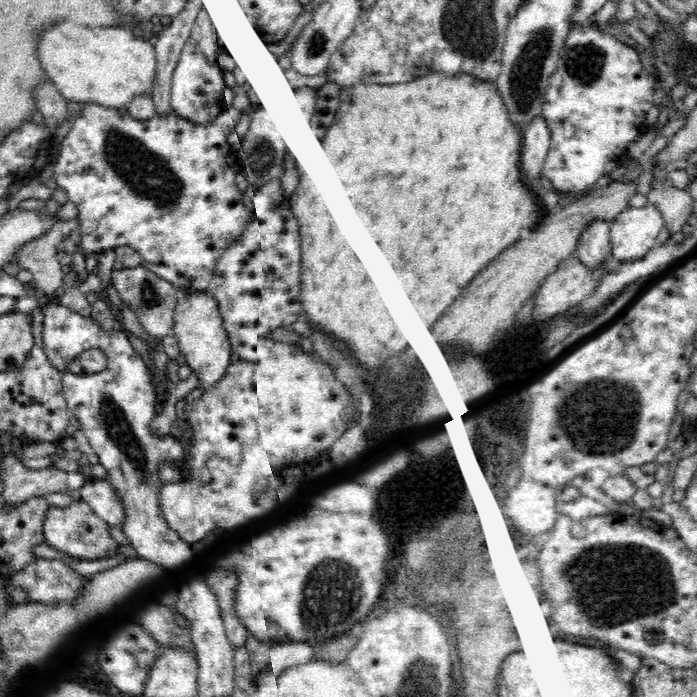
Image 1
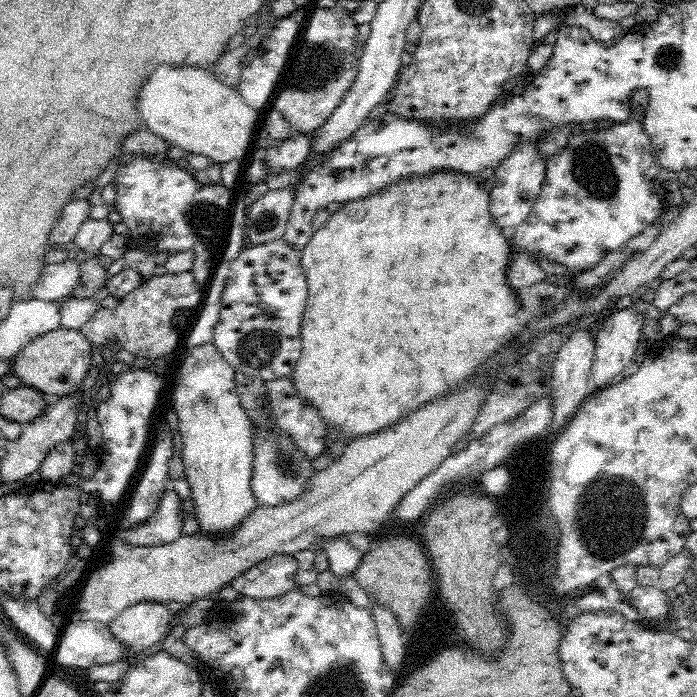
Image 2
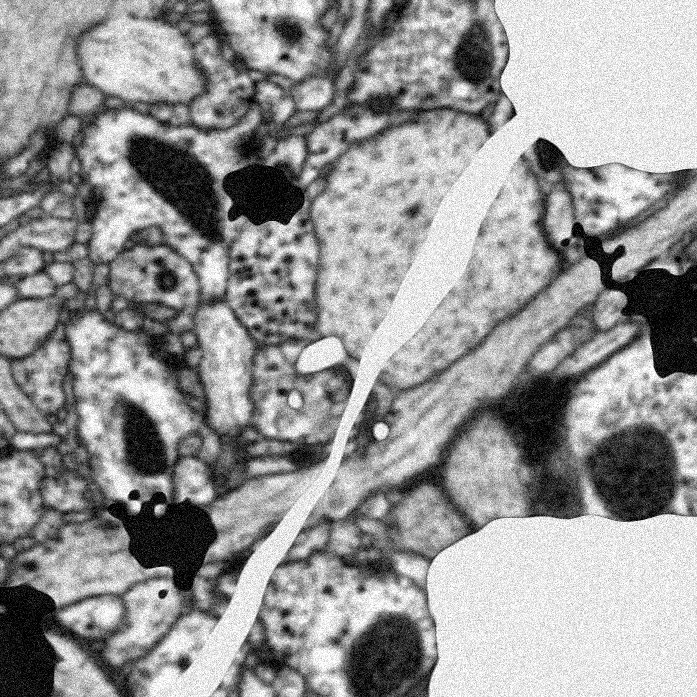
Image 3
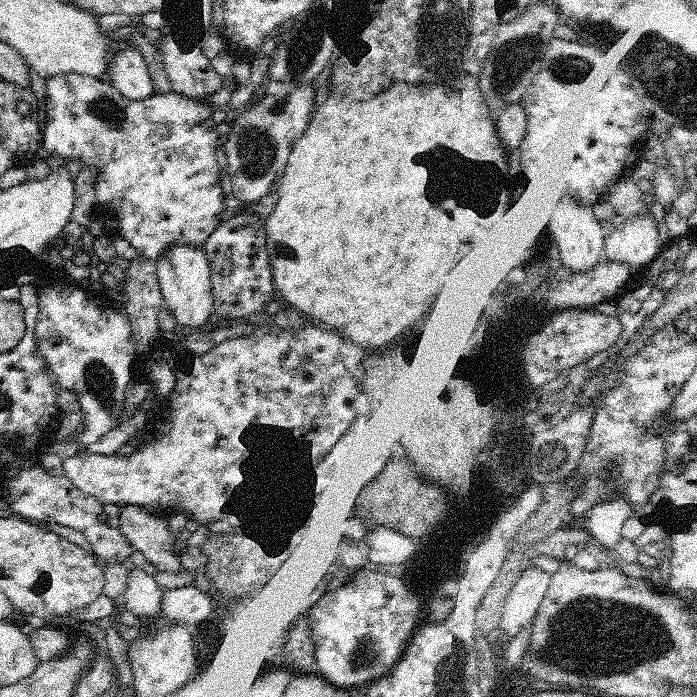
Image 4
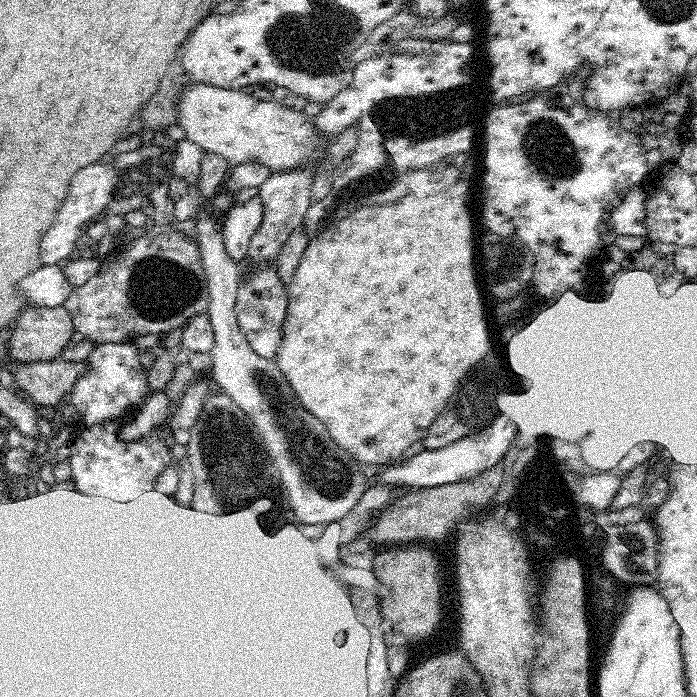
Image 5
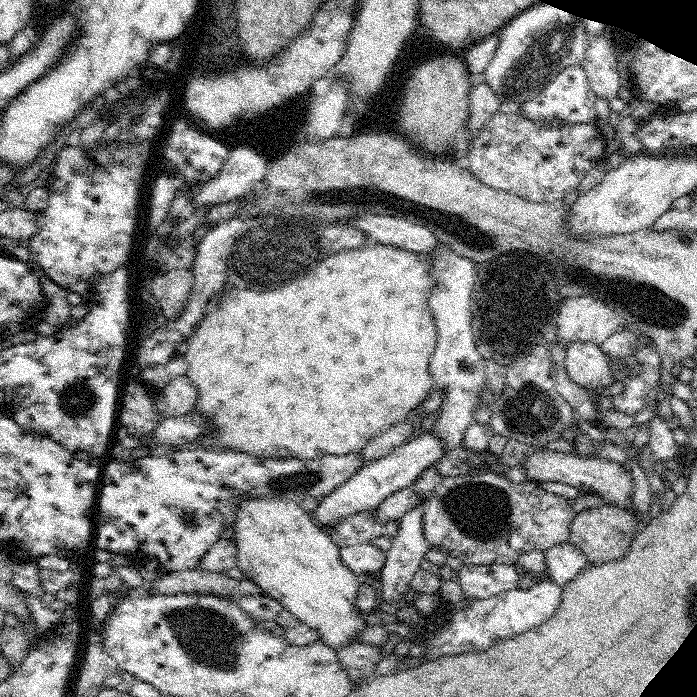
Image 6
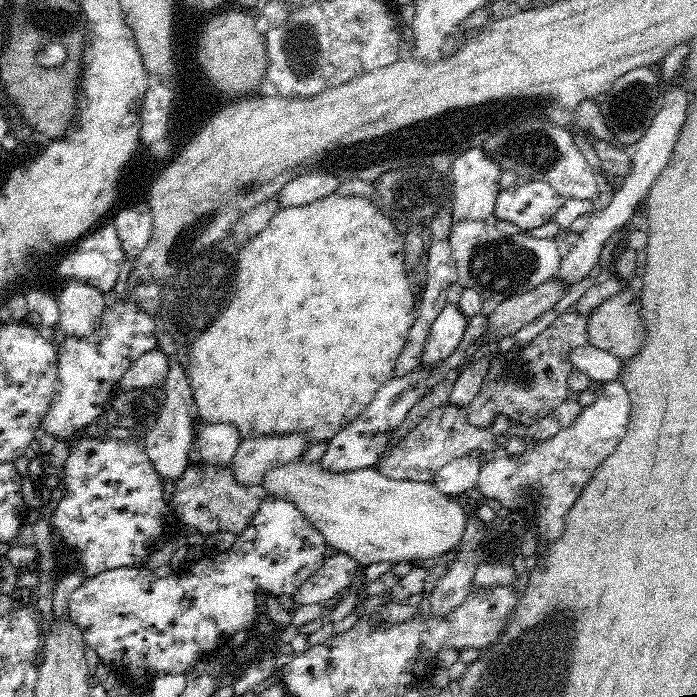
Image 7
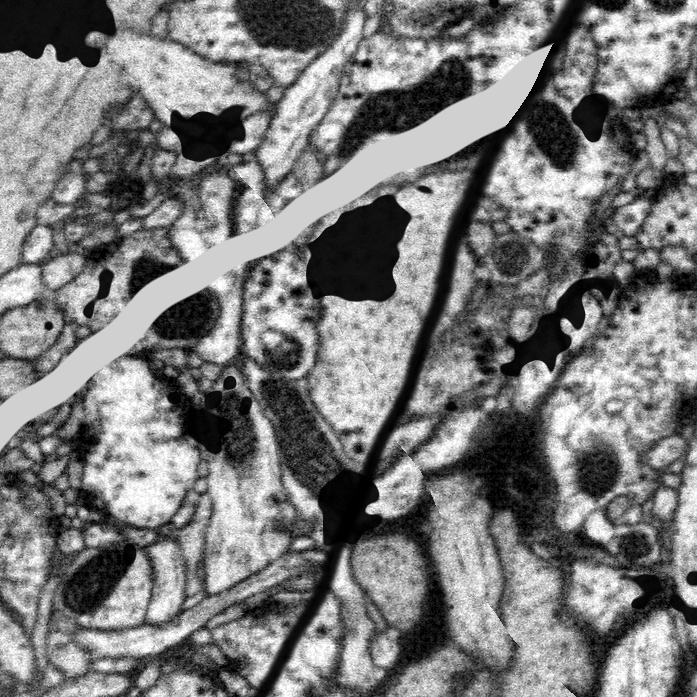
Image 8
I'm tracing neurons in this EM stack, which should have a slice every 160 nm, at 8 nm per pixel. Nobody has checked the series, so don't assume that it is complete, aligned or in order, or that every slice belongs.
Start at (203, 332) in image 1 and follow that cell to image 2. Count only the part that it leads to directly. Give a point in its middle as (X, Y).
(217, 435)

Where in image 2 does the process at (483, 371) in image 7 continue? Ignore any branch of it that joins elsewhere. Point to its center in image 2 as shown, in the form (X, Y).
(266, 219)

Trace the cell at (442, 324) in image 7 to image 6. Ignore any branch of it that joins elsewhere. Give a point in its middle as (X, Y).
(399, 469)

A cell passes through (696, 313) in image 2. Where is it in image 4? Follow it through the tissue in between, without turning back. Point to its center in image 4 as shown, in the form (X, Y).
(626, 199)

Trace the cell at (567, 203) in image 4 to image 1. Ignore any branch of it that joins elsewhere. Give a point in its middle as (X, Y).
(595, 250)

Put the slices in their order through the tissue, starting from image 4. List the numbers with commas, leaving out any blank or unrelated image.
4, 1, 3, 2, 8, 5, 6, 7

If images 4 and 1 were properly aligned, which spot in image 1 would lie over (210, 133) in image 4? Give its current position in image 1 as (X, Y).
(216, 141)

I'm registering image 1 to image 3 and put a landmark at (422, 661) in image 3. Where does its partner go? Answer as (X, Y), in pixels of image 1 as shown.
(359, 607)

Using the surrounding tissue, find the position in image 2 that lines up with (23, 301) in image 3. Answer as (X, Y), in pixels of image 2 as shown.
(47, 331)

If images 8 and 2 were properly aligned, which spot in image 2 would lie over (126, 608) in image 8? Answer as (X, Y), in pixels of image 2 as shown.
(96, 608)

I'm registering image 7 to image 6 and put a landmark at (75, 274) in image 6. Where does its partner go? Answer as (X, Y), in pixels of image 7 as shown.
(19, 443)

